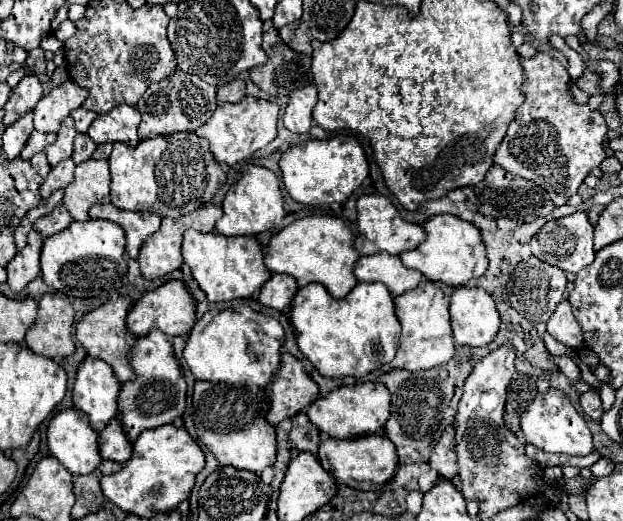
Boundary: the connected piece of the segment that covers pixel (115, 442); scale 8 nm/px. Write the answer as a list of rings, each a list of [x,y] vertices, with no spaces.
[[[113,418],[105,430],[99,432],[99,454],[103,460],[113,460],[113,462],[127,462],[131,456],[131,442],[125,438],[127,434],[121,428],[121,422]]]

